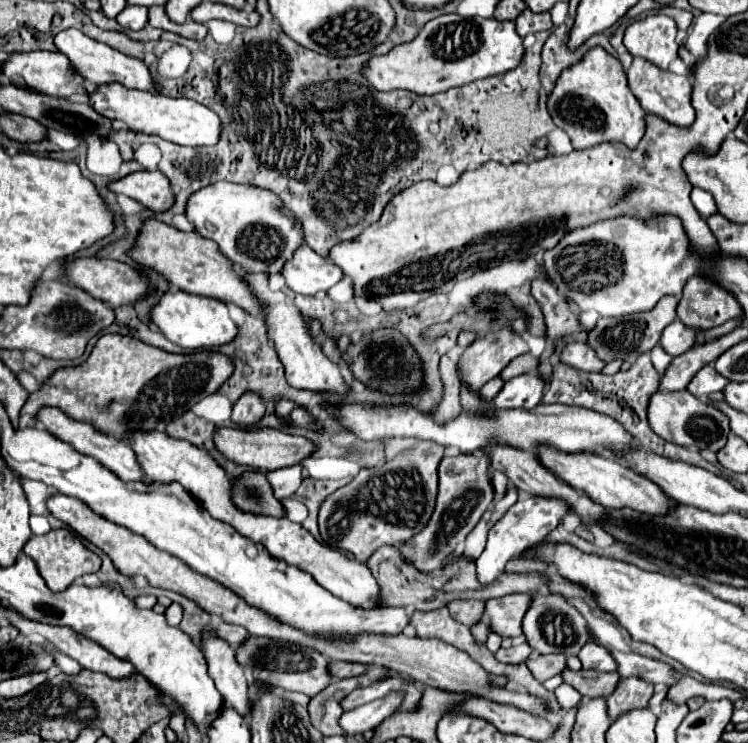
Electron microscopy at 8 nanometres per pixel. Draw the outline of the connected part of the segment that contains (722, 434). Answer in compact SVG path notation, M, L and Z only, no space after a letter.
M686 389L676 393L658 391L658 395L652 395L648 405L648 421L652 431L662 439L698 451L708 449L712 453L718 453L728 443L728 435L730 435L730 425L726 415L718 407L710 405L706 399L698 399L690 395Z

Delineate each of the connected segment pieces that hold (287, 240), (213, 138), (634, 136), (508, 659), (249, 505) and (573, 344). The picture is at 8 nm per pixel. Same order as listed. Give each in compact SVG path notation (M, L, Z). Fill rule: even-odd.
M218 181L212 183L200 191L196 191L186 207L186 217L188 221L194 223L196 231L206 237L212 239L214 243L218 243L220 251L242 271L246 273L282 273L282 267L286 265L288 259L292 259L294 251L304 243L304 235L302 235L302 227L300 223L290 215L290 211L284 207L282 199L266 189L254 187L254 185L238 185L238 183L230 183L230 181Z
M120 83L112 85L100 85L96 91L90 93L90 105L100 113L106 115L112 121L122 121L128 125L130 131L142 131L148 135L158 135L166 141L188 145L188 147L210 147L218 143L222 121L218 115L204 107L202 103L196 103L186 97L166 97L162 93L148 93L138 89L126 89Z
M594 47L584 59L566 69L548 99L548 111L554 123L568 133L574 149L590 149L600 143L622 143L634 149L646 133L646 111L628 87L622 63L602 47Z
M516 641L510 649L498 649L494 657L502 663L522 663L530 655L530 647L526 641Z
M246 473L238 483L234 483L232 499L242 511L252 511L260 515L284 517L286 511L274 497L272 487L264 473Z
M570 341L562 347L562 353L560 353L560 361L570 365L570 367L576 367L576 369L582 369L582 371L594 371L598 373L606 363L600 361L596 357L596 353L582 341Z

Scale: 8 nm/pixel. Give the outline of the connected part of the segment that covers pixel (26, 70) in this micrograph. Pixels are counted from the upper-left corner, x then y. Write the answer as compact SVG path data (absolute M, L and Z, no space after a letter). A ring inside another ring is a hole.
M34 51L34 53L12 53L8 61L4 61L2 75L10 79L12 85L24 87L30 91L46 93L52 97L70 97L74 93L78 95L88 95L82 77L70 67L70 61L62 53L50 53L50 51ZM74 79L80 79L80 83L74 83Z

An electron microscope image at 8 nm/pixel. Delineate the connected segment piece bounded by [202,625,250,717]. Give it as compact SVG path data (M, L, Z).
M212 625L202 631L202 651L208 663L208 673L214 679L224 705L232 705L240 715L246 717L250 711L250 695L244 671L234 659L234 649L214 635Z

